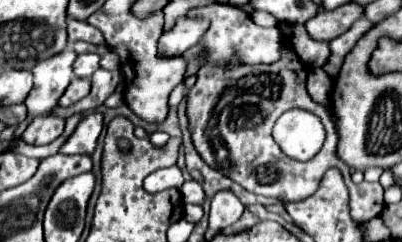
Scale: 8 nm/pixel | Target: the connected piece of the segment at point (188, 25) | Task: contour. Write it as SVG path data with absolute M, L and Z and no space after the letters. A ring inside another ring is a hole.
M181 17L177 25L159 37L159 53L163 57L177 57L189 47L199 43L199 37L207 31L207 21Z

